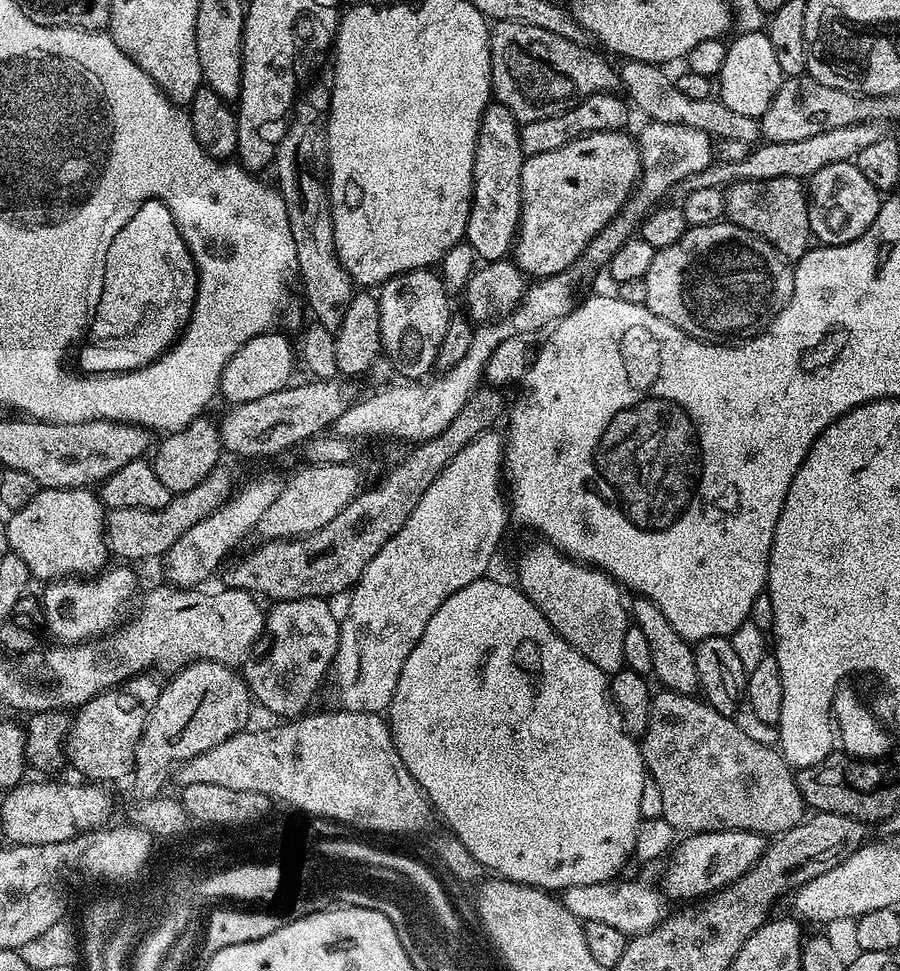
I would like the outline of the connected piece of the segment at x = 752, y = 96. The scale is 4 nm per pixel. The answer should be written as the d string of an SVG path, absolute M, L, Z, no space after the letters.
M767 31L740 32L737 37L736 41L728 44L726 62L722 62L718 99L735 113L759 118L770 102L774 102L774 94L778 94L786 77L782 66L778 66L778 58L774 55L774 46L770 46Z

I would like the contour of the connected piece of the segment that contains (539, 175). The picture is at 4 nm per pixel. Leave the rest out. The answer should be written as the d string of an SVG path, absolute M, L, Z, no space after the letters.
M627 131L619 132L595 132L589 136L578 138L574 142L570 142L566 146L562 146L558 150L550 150L550 154L538 154L525 159L522 166L522 214L520 215L520 228L516 231L516 242L514 245L514 263L525 277L543 278L546 276L556 276L559 272L569 271L573 267L572 264L583 257L586 246L594 237L596 237L602 229L605 228L614 217L620 214L620 209L624 207L629 196L632 195L637 183L638 177L642 172L640 163L640 150L635 139L632 140L627 136Z

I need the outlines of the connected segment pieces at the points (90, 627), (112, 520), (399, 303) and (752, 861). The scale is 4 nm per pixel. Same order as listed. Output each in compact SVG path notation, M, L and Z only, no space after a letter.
M105 567L95 578L65 578L45 587L48 589L42 595L42 620L60 639L57 641L70 645L93 639L107 633L121 619L120 607L136 592L136 576L128 569L131 567L112 567Z
M218 466L205 480L198 482L194 490L173 495L172 500L166 506L158 510L146 510L145 508L113 508L107 513L104 522L104 538L108 541L108 551L113 557L121 556L121 561L148 560L151 556L163 557L164 553L190 530L190 526L198 526L202 518L214 514L227 502L234 489L237 487L232 472L225 466Z
M428 268L403 272L384 283L379 289L378 299L382 324L380 347L386 360L388 356L389 362L404 375L401 377L409 381L427 377L427 372L436 368L438 346L442 346L442 338L446 338L446 330L453 319L448 309L450 293L444 288L439 275Z
M726 830L685 835L667 857L662 891L669 901L692 900L695 896L704 898L715 894L749 872L758 862L758 858L762 858L765 847L765 837L758 832Z

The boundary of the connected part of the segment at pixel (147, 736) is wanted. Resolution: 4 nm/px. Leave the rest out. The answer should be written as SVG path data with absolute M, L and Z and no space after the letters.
M193 661L183 668L179 669L169 680L168 684L164 684L160 691L158 702L155 703L154 710L147 718L147 724L143 730L143 736L139 740L139 744L135 750L135 766L130 774L130 781L132 780L132 792L135 796L135 801L141 802L144 800L152 800L161 795L161 790L170 773L173 771L174 764L181 764L192 757L196 757L200 753L204 753L208 749L216 748L223 741L228 740L230 737L235 736L238 732L243 731L246 718L250 714L250 706L252 707L252 695L248 689L247 681L237 672L231 668L226 667L224 664L214 663L212 661Z

